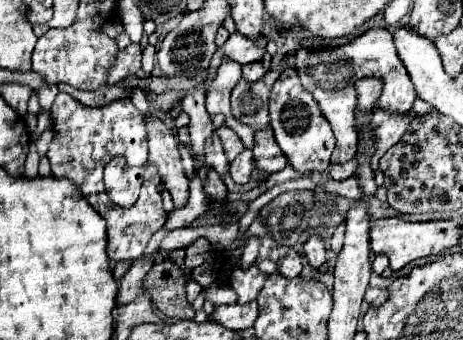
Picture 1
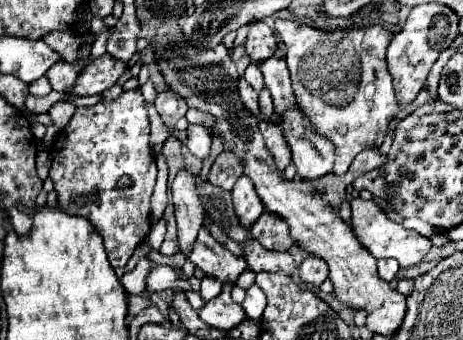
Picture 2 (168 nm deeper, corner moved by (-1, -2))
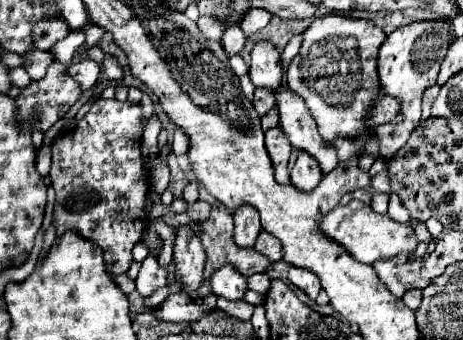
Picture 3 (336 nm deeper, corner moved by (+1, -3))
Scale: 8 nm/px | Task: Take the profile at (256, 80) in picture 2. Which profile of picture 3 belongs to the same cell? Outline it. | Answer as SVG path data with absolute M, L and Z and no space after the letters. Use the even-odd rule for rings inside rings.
M255 89L255 101L253 101L253 107L257 111L259 117L267 115L273 107L275 107L275 99L271 95L271 91L267 89Z

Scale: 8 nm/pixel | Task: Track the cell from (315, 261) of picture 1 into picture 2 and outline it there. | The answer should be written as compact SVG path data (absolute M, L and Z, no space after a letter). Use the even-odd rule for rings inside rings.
M309 256L303 260L303 264L299 266L299 276L303 282L321 286L321 282L327 278L327 264L315 256Z

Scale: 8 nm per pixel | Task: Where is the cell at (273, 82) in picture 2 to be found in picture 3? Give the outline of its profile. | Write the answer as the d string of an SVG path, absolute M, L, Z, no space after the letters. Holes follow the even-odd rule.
M279 87L273 95L279 107L279 125L291 145L315 157L323 175L333 171L339 165L337 151L333 151L333 147L329 147L329 143L325 143L325 139L319 135L315 119L311 117L303 99L299 99L299 95L291 89L283 87Z

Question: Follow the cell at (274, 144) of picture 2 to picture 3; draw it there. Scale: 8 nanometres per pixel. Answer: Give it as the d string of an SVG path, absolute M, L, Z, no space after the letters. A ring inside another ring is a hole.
M273 127L265 133L265 147L267 153L273 161L273 169L275 169L275 179L277 183L285 185L289 183L289 171L287 171L287 161L291 155L291 143L285 139L285 133L281 131L281 127Z

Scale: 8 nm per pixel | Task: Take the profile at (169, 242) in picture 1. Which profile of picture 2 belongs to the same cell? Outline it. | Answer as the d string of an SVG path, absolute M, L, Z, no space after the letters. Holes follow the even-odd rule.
M201 228L195 240L195 246L189 254L189 260L201 268L207 276L217 278L221 282L235 282L237 276L247 268L245 258L231 254L223 248L211 234L209 228Z

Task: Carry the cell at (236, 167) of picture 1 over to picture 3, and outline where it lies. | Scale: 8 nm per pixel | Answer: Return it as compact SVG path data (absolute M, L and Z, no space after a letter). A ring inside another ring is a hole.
M245 205L233 213L235 217L235 233L233 239L239 247L253 247L257 241L257 235L261 233L259 215L253 211L253 207Z

